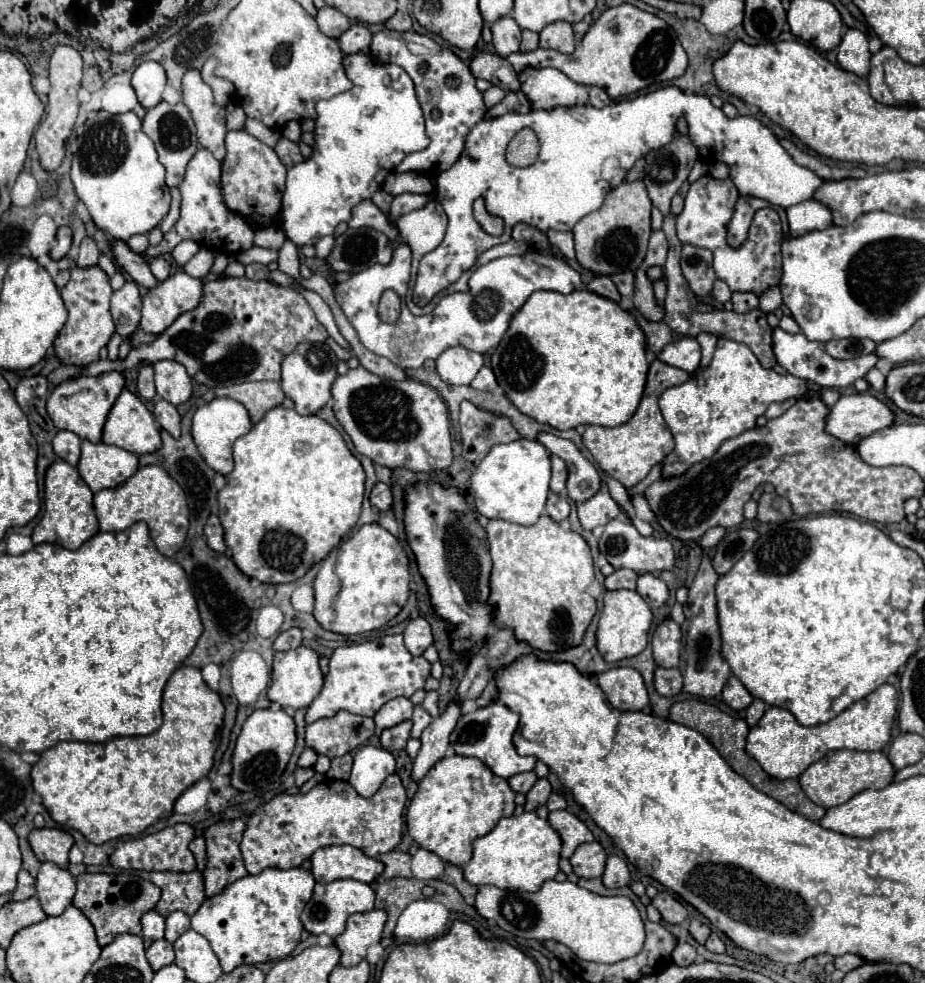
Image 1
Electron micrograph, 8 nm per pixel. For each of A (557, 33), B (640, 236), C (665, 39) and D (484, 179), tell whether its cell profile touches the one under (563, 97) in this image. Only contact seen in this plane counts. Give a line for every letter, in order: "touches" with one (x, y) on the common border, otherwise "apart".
A: apart
B: apart
C: touches (559, 70)
D: touches (560, 106)

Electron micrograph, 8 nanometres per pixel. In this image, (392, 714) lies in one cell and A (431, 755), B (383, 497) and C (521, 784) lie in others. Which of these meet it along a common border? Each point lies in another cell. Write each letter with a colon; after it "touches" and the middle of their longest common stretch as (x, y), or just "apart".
A: apart
B: apart
C: apart

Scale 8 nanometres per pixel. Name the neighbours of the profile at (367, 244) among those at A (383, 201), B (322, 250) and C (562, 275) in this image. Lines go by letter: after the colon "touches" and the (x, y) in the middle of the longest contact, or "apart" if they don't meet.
A: apart
B: touches (331, 249)
C: touches (376, 264)

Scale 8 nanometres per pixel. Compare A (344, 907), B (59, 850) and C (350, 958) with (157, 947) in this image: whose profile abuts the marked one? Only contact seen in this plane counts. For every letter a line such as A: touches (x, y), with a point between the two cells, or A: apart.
A: apart
B: apart
C: apart

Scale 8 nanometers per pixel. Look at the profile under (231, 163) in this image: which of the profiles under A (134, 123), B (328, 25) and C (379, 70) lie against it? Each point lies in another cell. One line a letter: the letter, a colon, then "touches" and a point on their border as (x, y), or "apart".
A: apart
B: apart
C: touches (281, 195)

